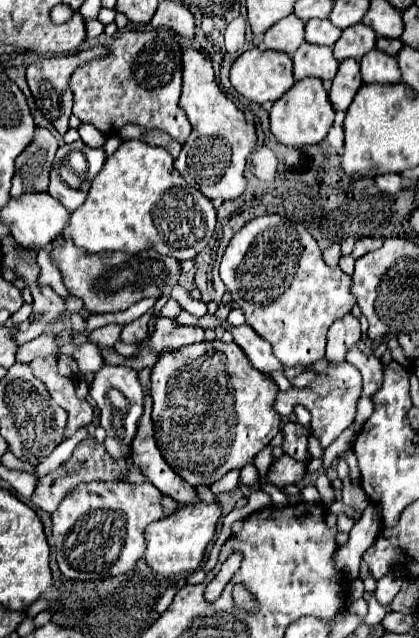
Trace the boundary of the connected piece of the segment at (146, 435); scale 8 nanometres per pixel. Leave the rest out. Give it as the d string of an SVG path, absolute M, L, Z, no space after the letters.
M150 394L144 396L144 416L140 416L140 428L136 430L136 436L132 440L132 466L140 468L142 474L166 496L174 498L180 506L196 502L196 490L190 484L184 484L172 468L164 462L160 456L160 450L154 440L154 428L152 428L152 398Z

